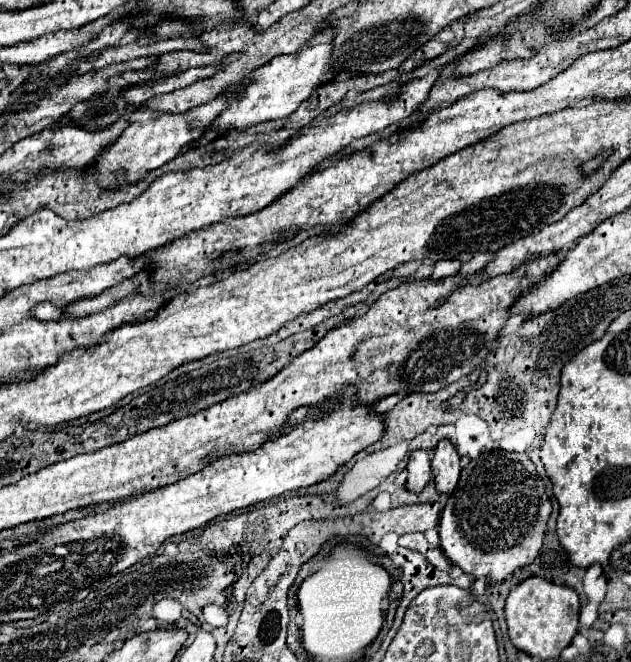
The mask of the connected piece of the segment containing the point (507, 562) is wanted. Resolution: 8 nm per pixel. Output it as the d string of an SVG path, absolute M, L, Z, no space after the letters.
M484 451L462 469L440 523L440 547L450 563L472 577L486 577L488 583L502 583L516 569L526 567L538 555L546 521L552 513L544 481L526 453Z

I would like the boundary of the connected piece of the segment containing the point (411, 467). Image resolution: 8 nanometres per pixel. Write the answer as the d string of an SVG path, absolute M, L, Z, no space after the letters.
M424 449L412 451L410 453L410 461L408 461L408 481L406 487L412 493L418 493L426 487L426 483L432 479L432 471L430 471L430 453Z

